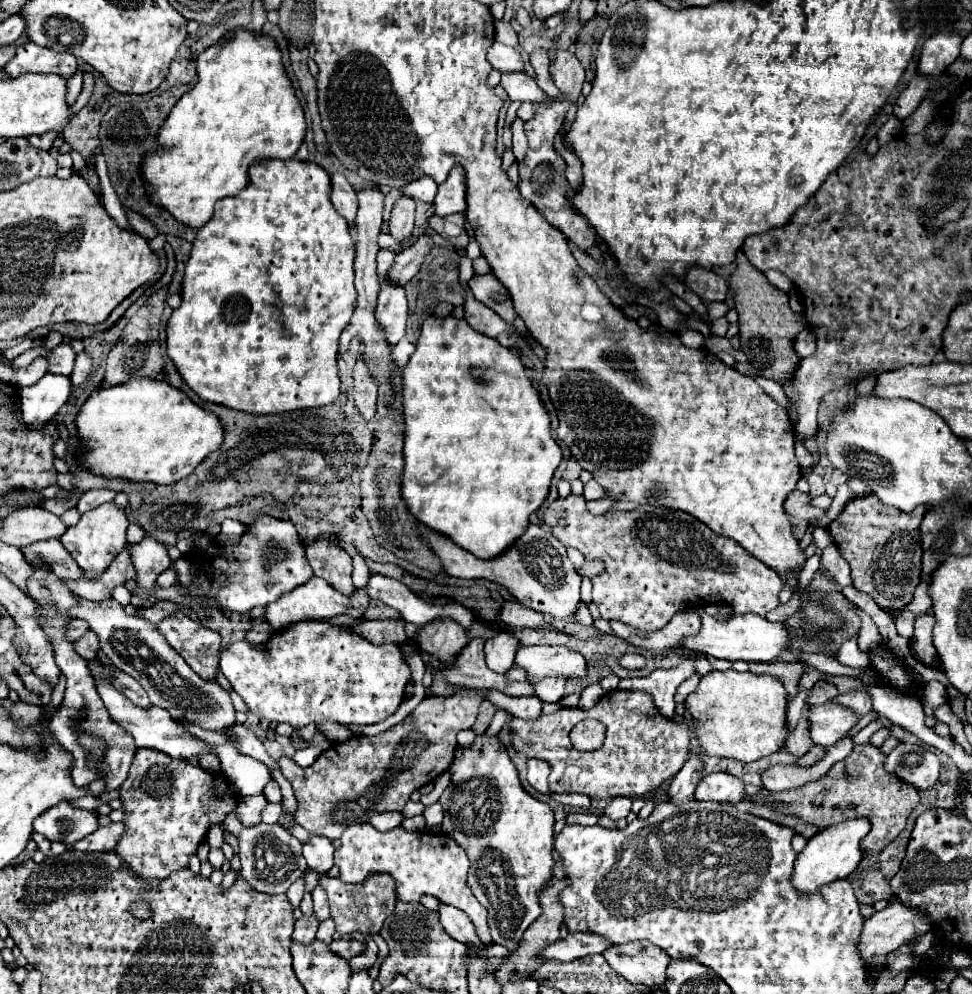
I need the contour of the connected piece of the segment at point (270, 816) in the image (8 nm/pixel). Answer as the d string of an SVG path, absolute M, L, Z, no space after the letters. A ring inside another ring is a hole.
M266 803L260 817L262 817L264 823L276 823L278 821L278 811L282 811L280 803Z

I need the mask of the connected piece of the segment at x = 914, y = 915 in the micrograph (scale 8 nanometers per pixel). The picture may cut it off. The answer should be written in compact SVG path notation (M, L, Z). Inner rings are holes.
M892 899L884 911L878 911L876 915L866 919L862 939L860 939L860 953L864 955L864 959L870 967L884 965L886 955L890 951L896 951L896 947L902 947L902 943L908 943L908 939L918 939L920 935L928 933L930 929L932 927L928 927L928 919L922 911L916 911L914 907L900 903L900 899Z

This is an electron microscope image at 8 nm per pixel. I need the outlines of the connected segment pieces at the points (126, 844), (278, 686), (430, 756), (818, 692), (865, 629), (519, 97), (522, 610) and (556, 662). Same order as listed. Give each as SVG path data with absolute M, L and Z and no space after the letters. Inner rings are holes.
M138 749L132 767L128 773L128 779L122 783L120 789L120 799L124 803L124 823L126 823L126 833L120 837L116 845L116 853L122 857L126 865L132 867L134 873L142 875L152 887L160 879L168 877L172 871L178 871L182 867L188 867L188 857L196 853L198 845L204 841L206 831L214 823L222 823L224 817L234 809L236 805L236 795L232 793L228 781L222 775L208 773L202 767L194 767L188 761L172 759L164 755L162 751L148 751L148 749Z
M300 621L282 631L274 631L264 649L252 647L246 639L232 643L220 653L220 669L258 719L268 723L290 723L294 729L302 729L310 723L320 725L322 721L344 725L380 723L398 709L410 681L410 667L400 645L388 643L378 647L354 633L350 627L328 621Z
M458 691L448 697L430 695L402 723L374 737L356 735L348 741L334 743L310 767L300 767L294 759L280 757L280 771L292 783L292 791L298 801L298 809L294 815L296 823L302 825L308 833L316 833L334 841L340 839L350 823L368 823L368 815L374 815L374 811L402 811L414 789L420 789L422 785L434 781L450 767L456 749L456 733L474 725L482 699L484 691Z
M818 681L812 687L812 695L808 697L808 703L810 705L822 705L822 703L832 701L838 695L840 695L840 691L838 691L838 687L834 683L830 683L830 681Z
M851 603L861 618L861 629L859 631L858 646L863 652L873 651L882 643L882 636L871 617L855 604Z
M512 71L502 73L500 87L504 87L510 101L542 101L544 91L536 85L534 77L526 71Z
M504 601L502 603L502 621L506 625L514 625L514 627L548 627L548 630L559 633L566 633L564 629L552 627L542 613L532 611L528 607L524 607L518 601Z
M520 647L514 665L526 671L526 681L544 679L550 675L584 677L586 659L582 653L568 647Z

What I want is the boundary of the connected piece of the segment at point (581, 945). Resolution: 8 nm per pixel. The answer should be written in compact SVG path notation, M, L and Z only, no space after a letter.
M590 931L568 935L566 939L560 939L546 947L540 955L544 959L560 959L560 961L572 961L586 955L602 955L612 943L608 939L600 939L600 935L592 935Z

